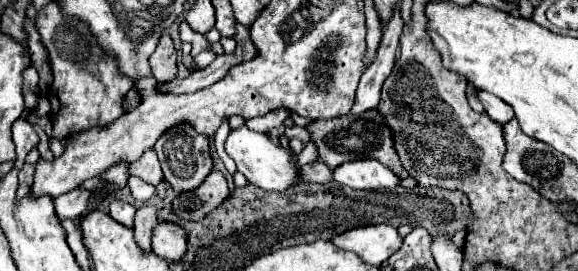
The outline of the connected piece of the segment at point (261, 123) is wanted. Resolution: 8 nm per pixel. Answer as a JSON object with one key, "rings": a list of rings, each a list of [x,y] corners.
{"rings":[[[275,109],[275,111],[269,111],[267,115],[261,115],[261,117],[255,117],[255,119],[249,119],[247,121],[247,127],[255,129],[255,131],[263,131],[263,133],[269,133],[277,127],[283,125],[283,121],[289,117],[289,111],[287,109]]]}

